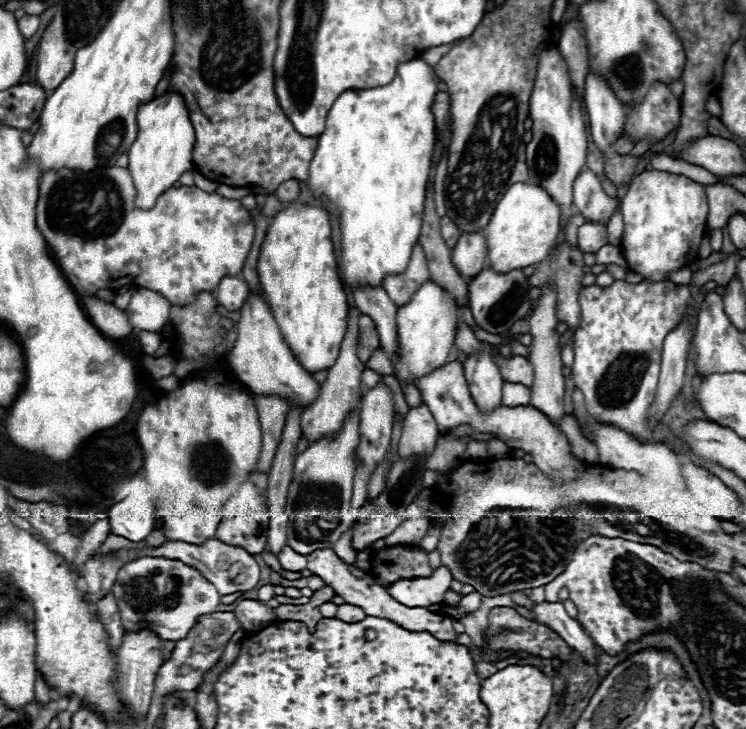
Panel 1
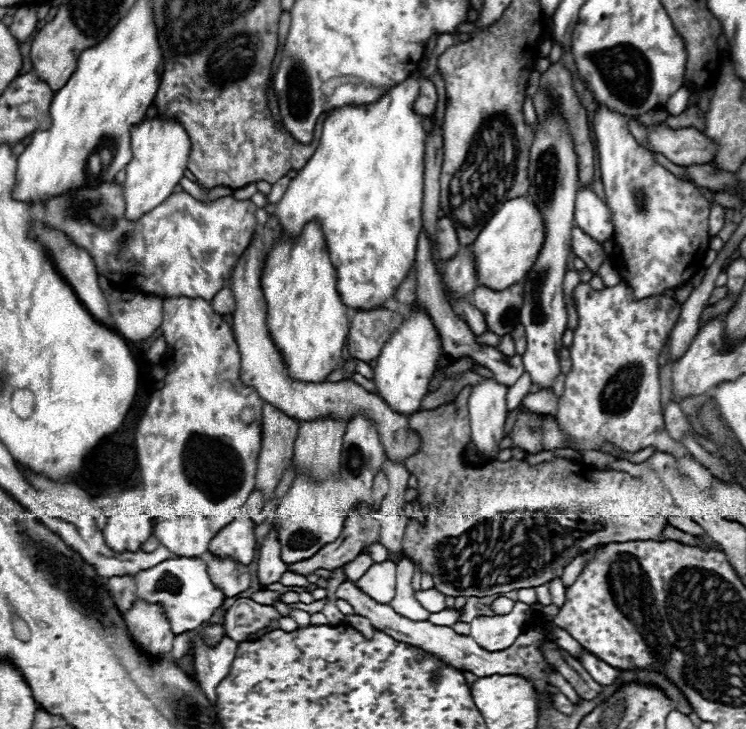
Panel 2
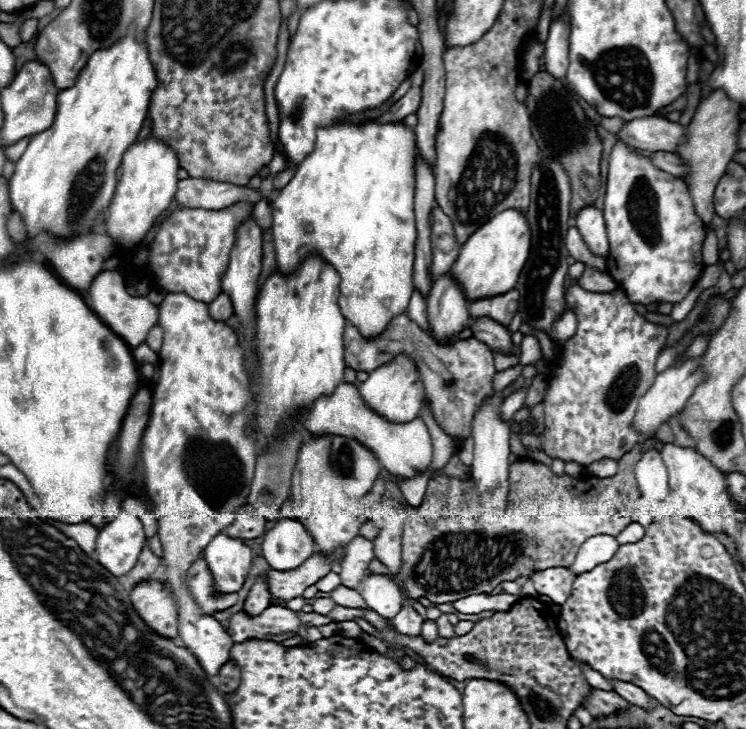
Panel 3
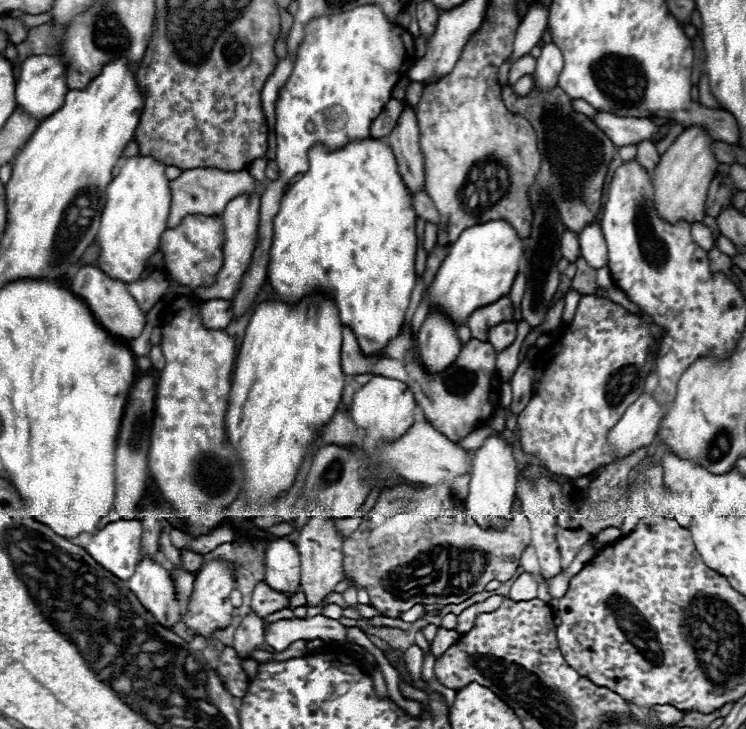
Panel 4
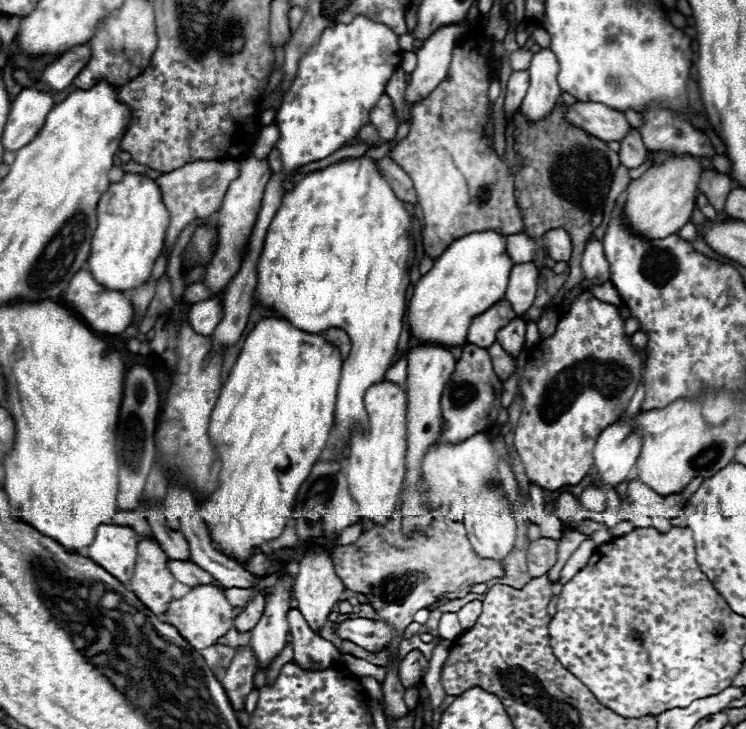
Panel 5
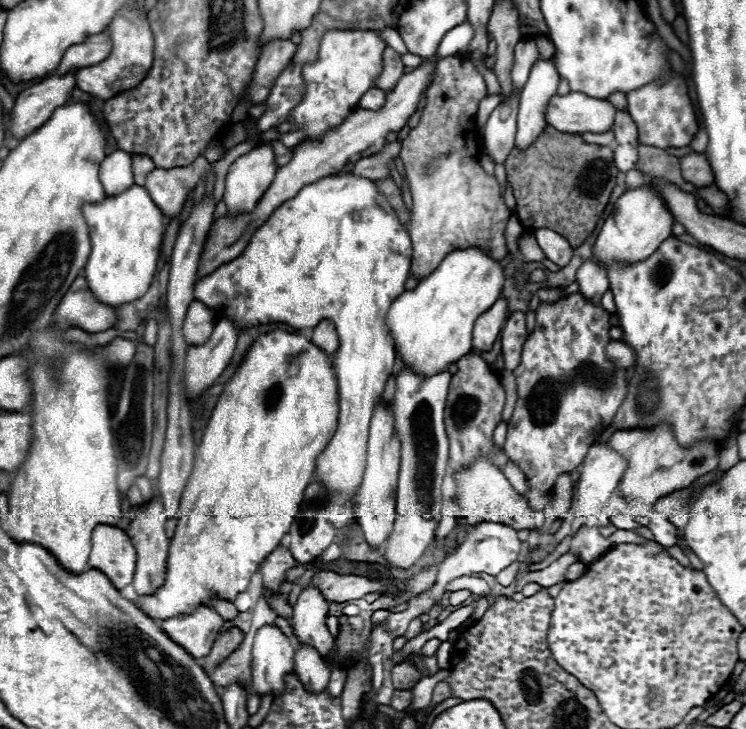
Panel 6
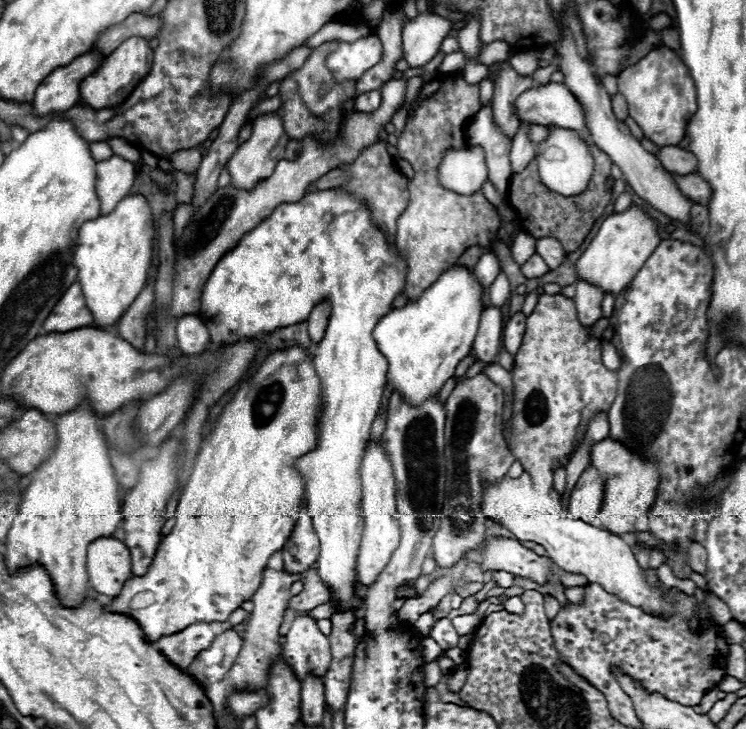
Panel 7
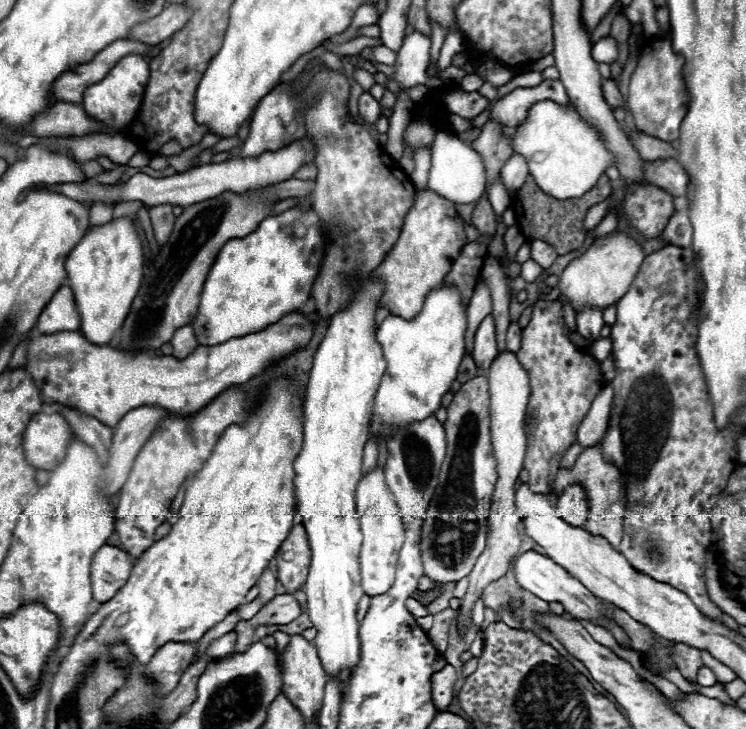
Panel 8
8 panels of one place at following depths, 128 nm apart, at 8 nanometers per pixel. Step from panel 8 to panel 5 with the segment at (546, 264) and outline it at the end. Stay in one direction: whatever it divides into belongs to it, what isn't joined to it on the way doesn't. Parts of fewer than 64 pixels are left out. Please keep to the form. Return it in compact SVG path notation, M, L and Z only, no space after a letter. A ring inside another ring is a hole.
M556 228L556 230L550 230L542 236L544 244L548 244L548 250L552 252L552 260L556 262L568 262L570 256L572 256L572 242L570 242L570 236L566 230L562 228Z

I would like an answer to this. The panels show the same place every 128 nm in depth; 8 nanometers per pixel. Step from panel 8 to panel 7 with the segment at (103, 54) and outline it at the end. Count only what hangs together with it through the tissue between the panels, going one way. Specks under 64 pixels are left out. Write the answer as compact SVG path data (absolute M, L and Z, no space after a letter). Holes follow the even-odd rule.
M84 54L74 58L68 66L56 68L48 78L42 80L42 84L36 88L32 98L32 112L36 116L46 116L50 112L64 112L78 104L80 100L80 80L84 76L96 72L96 68L102 64L104 56L100 54Z

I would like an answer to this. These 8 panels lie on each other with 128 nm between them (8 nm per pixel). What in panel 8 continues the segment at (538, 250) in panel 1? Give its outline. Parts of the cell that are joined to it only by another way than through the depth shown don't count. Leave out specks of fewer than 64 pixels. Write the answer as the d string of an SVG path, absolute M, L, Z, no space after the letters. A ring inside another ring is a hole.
M438 286L428 292L418 316L404 320L400 316L386 316L376 330L376 340L382 346L388 364L380 388L376 392L376 408L372 414L370 432L374 436L388 436L390 428L424 420L440 408L442 396L456 380L460 362L464 358L466 336L466 306L462 304L456 286Z

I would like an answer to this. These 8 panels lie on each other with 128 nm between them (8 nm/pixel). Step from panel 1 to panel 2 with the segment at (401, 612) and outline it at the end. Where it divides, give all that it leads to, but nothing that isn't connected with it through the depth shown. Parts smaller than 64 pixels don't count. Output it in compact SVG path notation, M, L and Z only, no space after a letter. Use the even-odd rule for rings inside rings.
M348 578L338 586L336 596L342 598L342 600L346 600L348 604L352 604L354 612L360 614L360 616L366 616L372 622L374 628L380 628L382 632L388 632L388 636L392 636L394 640L404 640L408 644L416 644L418 648L424 648L426 652L436 652L446 664L450 664L450 666L454 666L458 670L464 670L464 672L470 670L470 672L474 672L480 678L486 678L486 676L492 676L492 674L520 674L520 676L532 680L532 684L534 684L534 688L536 688L538 694L548 686L544 670L550 668L550 666L544 662L542 652L538 650L540 640L546 638L542 622L530 624L526 628L526 632L522 632L510 648L500 650L500 652L486 652L470 636L460 636L450 626L436 626L436 624L432 624L428 620L410 620L410 618L398 614L390 604L376 602L374 598L370 598L366 592L362 592Z

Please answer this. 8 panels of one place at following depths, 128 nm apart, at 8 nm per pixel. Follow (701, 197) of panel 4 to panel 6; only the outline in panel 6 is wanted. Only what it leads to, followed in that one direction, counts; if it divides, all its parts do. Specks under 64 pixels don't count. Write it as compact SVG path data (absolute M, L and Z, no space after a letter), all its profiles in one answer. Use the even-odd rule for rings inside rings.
M642 184L636 190L626 190L618 198L612 216L606 218L598 234L594 246L594 260L600 260L604 266L612 264L612 260L620 262L646 260L666 238L672 236L672 224L674 216L652 184Z

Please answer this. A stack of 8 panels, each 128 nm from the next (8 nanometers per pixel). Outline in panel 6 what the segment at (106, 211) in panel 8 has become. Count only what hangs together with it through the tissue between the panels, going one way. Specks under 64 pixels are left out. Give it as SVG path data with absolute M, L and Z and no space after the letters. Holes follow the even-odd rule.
M120 150L106 156L104 162L100 164L100 182L104 184L106 196L114 196L114 194L128 190L134 184L132 156Z

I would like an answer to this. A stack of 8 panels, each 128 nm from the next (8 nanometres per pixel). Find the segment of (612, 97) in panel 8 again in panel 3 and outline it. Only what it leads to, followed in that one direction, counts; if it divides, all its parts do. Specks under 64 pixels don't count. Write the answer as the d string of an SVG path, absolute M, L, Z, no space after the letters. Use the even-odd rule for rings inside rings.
M656 152L652 158L650 158L660 170L676 176L676 178L682 178L690 172L690 166L686 166L678 156L670 154L670 152Z

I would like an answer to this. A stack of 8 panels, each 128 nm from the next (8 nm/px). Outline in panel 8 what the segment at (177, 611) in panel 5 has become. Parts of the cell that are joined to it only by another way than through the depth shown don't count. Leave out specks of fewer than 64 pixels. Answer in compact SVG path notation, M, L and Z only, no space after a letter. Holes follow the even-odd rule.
M166 642L154 656L152 660L146 664L146 672L152 672L152 676L158 682L158 694L168 694L176 688L182 672L190 666L190 662L194 660L194 656L198 654L198 642Z

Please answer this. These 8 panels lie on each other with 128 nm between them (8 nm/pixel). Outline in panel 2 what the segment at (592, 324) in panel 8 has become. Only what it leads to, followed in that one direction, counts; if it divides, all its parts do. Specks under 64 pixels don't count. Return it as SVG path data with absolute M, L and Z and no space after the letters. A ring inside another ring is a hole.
M580 186L576 194L574 222L600 244L614 232L612 214L604 200L600 200L590 186Z

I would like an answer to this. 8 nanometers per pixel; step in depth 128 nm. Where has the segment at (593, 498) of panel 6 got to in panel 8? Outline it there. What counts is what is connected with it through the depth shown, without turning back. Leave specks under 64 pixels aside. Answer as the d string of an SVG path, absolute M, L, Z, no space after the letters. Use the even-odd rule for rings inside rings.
M580 484L568 486L556 504L556 512L572 526L584 526L588 520L588 496Z

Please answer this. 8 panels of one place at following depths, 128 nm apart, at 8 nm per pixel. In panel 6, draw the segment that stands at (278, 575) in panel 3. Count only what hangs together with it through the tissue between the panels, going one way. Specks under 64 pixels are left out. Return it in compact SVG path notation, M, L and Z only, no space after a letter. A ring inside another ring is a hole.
M230 628L230 630L226 630L216 642L214 642L214 646L212 646L212 652L208 654L208 674L212 672L212 668L220 662L220 660L224 660L224 656L228 656L228 652L232 652L232 650L236 650L236 646L242 642L242 630L240 628Z

